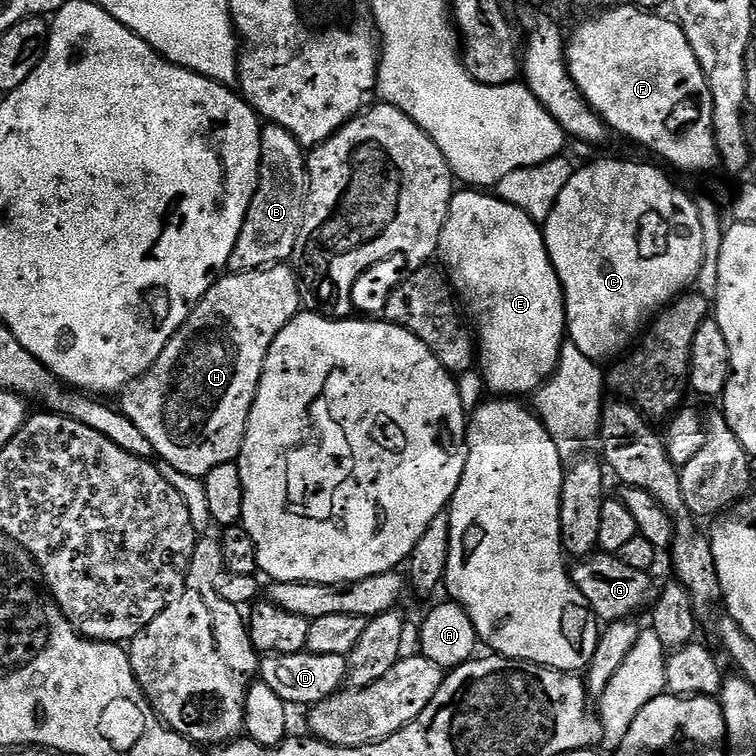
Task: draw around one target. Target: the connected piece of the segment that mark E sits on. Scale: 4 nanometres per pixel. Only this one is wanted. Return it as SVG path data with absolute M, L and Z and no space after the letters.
M460 190L455 193L450 202L450 210L446 214L446 222L442 226L442 234L440 235L440 246L438 249L438 260L446 269L446 275L459 299L466 305L467 311L476 315L476 324L474 320L474 328L478 333L478 371L484 378L484 383L489 389L492 388L493 393L505 394L510 398L523 397L525 394L531 394L552 375L556 369L556 363L560 357L560 345L566 340L566 317L564 314L564 292L560 288L560 279L552 265L552 259L548 257L548 248L544 244L544 234L541 225L531 219L521 209L516 208L512 204L501 200L495 194L489 194L484 190Z

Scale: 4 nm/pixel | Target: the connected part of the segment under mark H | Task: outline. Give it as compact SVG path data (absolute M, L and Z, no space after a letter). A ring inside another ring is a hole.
M287 263L224 275L197 302L188 321L169 338L162 354L158 354L148 371L136 377L118 396L120 411L146 434L153 453L157 457L160 455L169 464L169 469L199 478L214 466L239 457L266 354L274 338L302 308L302 285L295 267Z

